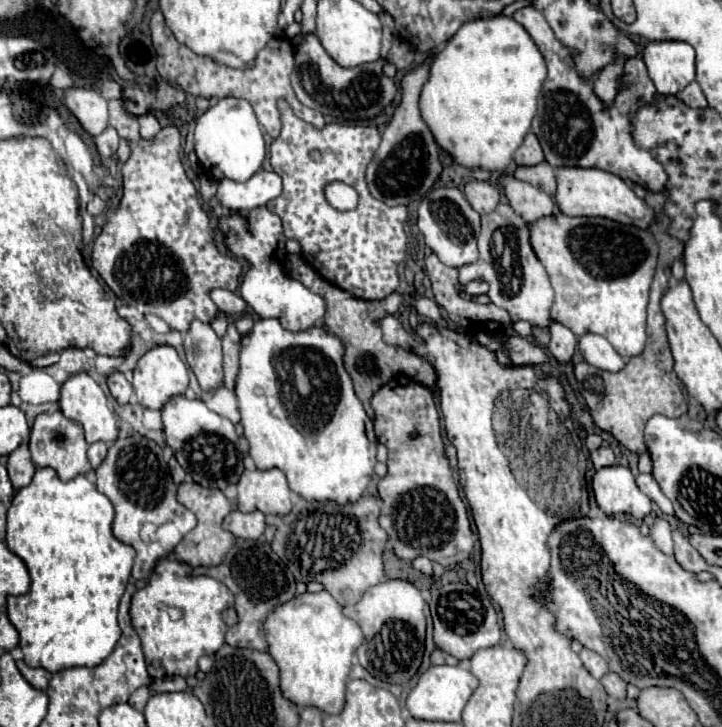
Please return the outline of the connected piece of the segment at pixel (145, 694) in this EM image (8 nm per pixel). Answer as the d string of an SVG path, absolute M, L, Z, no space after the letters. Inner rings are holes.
M139 687L139 689L129 697L129 705L135 707L137 711L143 711L143 707L145 707L147 701L149 701L149 697L151 697L149 689L147 689L147 687Z

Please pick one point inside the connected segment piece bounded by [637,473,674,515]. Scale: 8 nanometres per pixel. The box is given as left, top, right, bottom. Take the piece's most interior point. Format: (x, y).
(647, 484)

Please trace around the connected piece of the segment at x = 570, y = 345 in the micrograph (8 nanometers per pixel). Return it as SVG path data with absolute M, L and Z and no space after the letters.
M553 321L549 325L549 333L551 333L551 341L549 341L549 351L551 355L559 361L559 363L567 363L573 357L575 345L577 345L577 337L573 335L571 329L567 329L565 325Z

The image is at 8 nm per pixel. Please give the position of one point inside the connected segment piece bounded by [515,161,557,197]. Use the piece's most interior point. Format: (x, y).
(543, 175)

